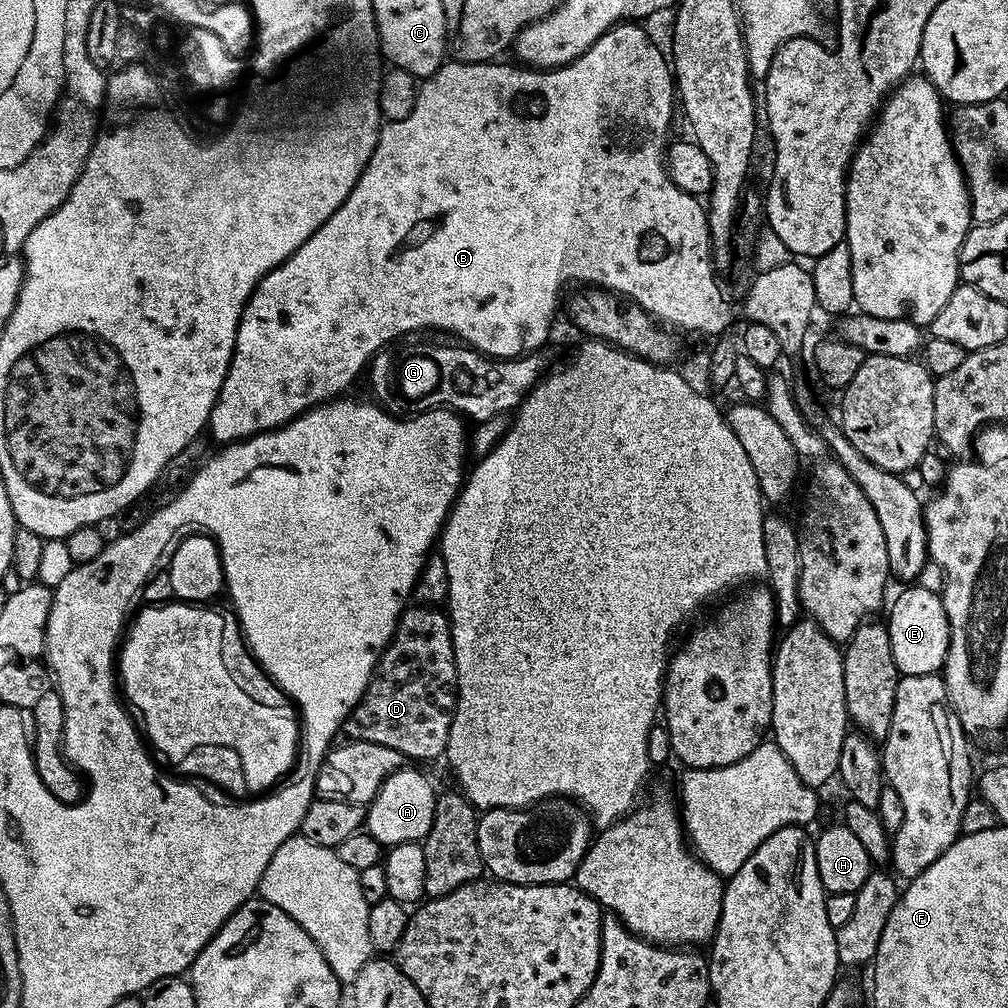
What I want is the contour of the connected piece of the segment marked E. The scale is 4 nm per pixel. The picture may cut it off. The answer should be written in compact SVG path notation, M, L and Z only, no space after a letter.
M908 586L888 610L886 623L897 672L901 676L939 673L946 662L950 646L950 622L943 595L919 586Z

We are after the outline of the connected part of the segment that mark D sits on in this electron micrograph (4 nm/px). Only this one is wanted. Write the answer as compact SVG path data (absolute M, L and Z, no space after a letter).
M408 606L396 621L396 634L356 709L344 722L349 741L390 746L412 762L443 757L448 750L452 716L456 713L456 663L452 625L436 606Z

